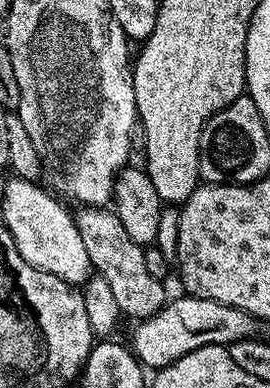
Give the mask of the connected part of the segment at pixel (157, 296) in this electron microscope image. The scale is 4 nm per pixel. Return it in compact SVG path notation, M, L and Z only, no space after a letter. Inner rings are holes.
M85 206L76 213L75 219L79 234L83 234L83 246L87 246L89 261L93 264L96 275L107 278L122 313L126 317L134 316L134 321L137 322L156 314L167 302L166 285L151 278L147 271L145 248L131 240L115 211L105 206Z

